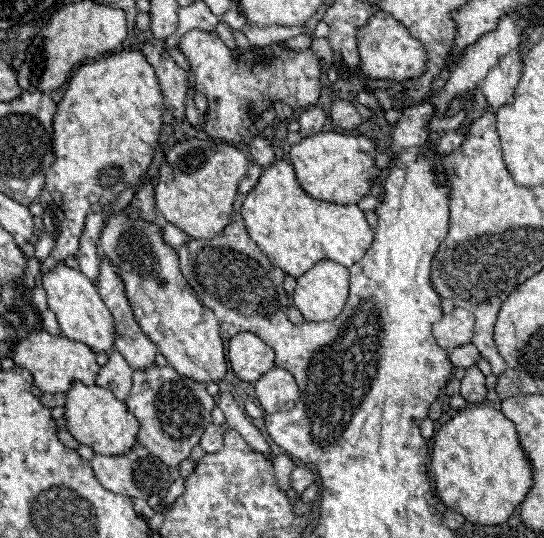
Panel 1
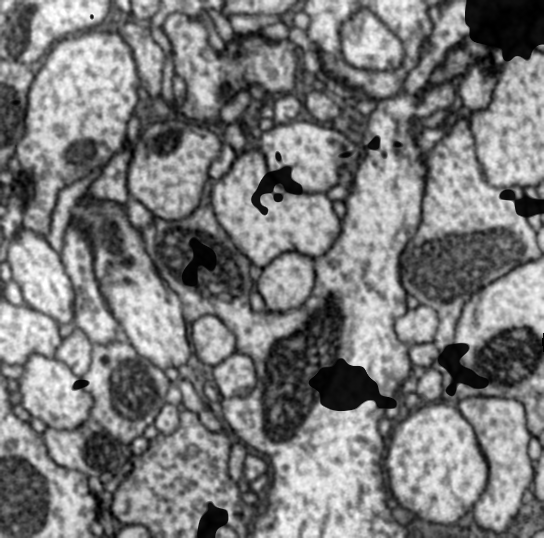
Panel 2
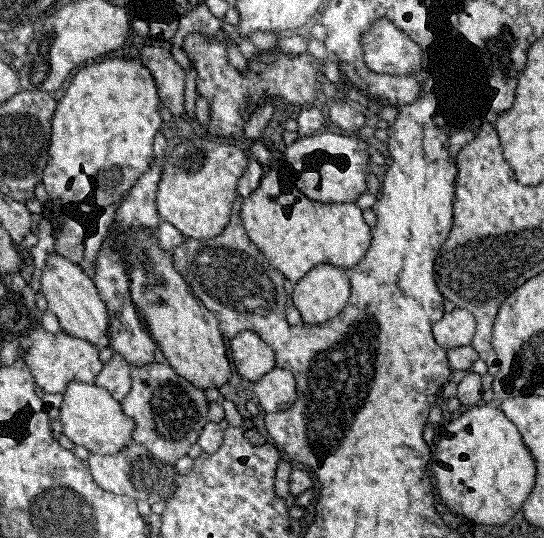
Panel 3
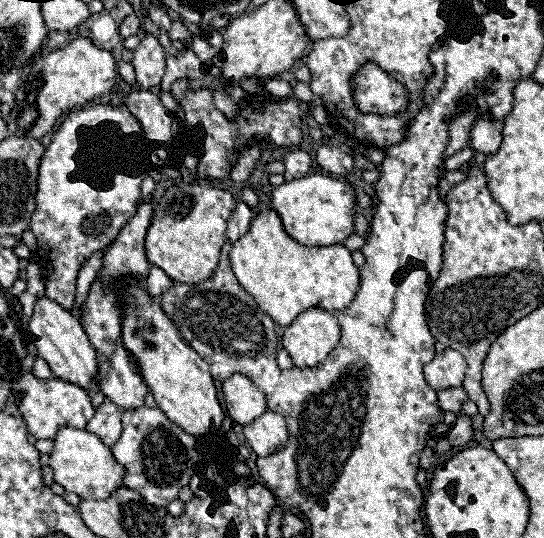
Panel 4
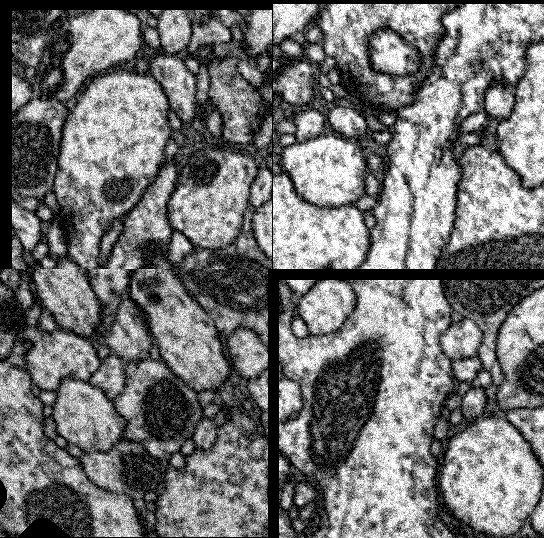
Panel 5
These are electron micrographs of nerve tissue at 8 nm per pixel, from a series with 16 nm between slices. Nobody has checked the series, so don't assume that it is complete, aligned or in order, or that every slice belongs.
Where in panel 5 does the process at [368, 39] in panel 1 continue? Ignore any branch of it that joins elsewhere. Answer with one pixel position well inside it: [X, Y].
[390, 53]

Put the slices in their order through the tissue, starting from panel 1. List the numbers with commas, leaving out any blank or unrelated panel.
1, 2, 3, 4, 5

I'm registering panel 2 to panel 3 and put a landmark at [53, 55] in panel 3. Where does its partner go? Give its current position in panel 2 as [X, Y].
[33, 27]

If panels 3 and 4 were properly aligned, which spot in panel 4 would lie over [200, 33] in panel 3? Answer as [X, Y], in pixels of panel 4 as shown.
[187, 77]

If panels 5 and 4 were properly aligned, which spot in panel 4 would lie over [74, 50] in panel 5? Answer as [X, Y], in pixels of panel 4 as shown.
[49, 86]

